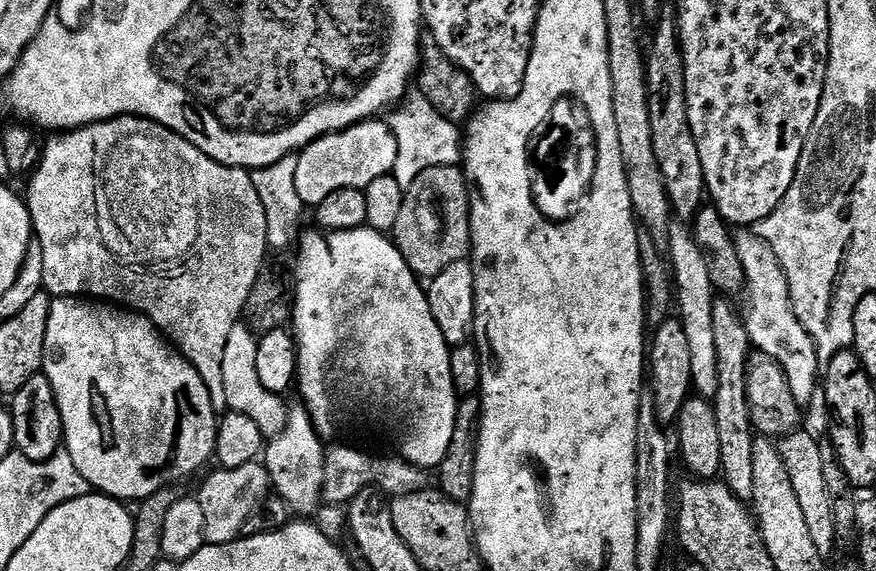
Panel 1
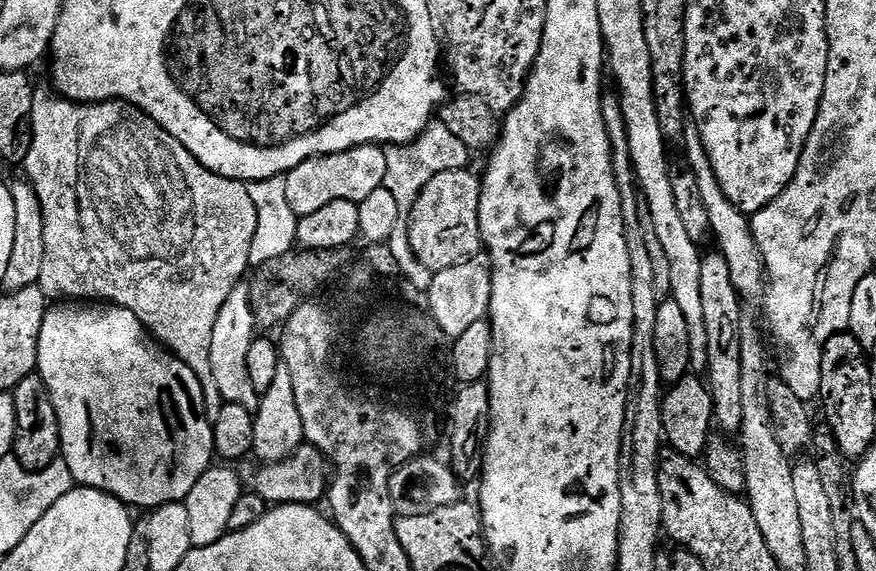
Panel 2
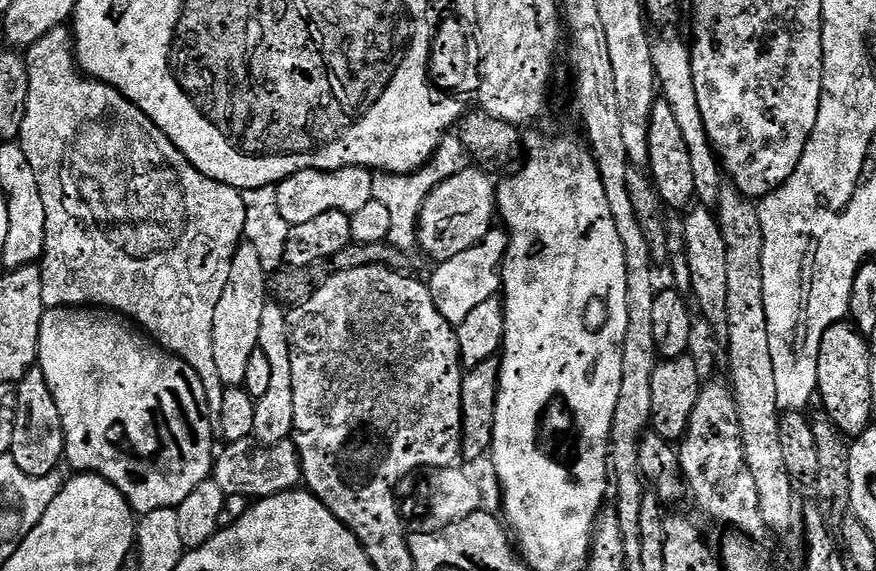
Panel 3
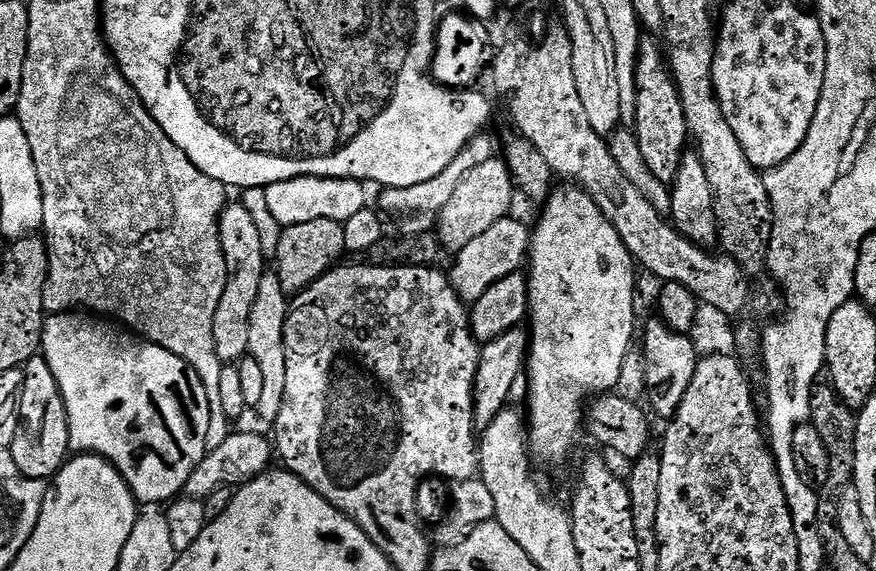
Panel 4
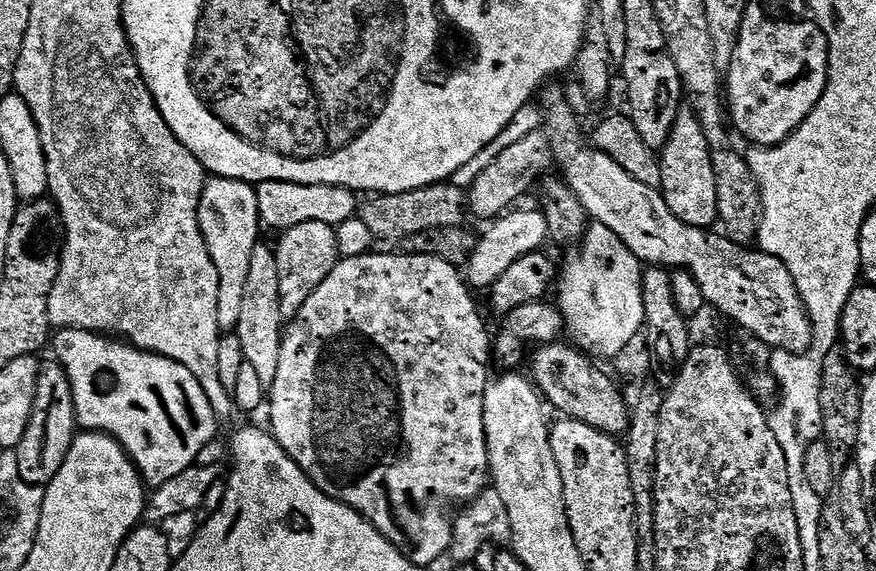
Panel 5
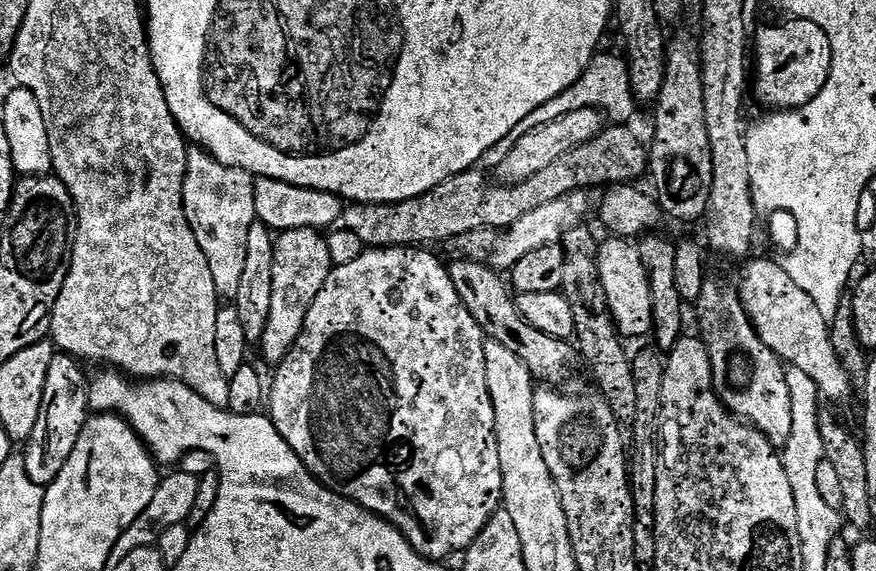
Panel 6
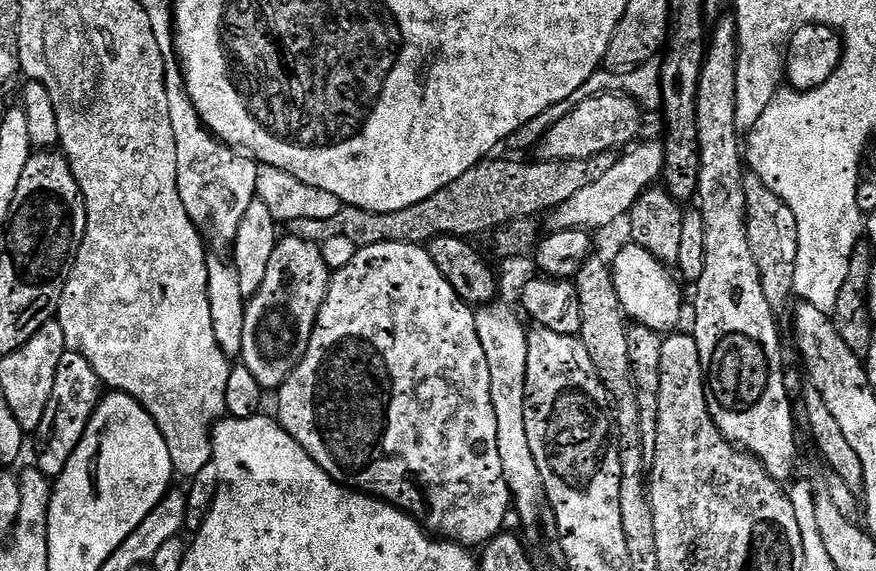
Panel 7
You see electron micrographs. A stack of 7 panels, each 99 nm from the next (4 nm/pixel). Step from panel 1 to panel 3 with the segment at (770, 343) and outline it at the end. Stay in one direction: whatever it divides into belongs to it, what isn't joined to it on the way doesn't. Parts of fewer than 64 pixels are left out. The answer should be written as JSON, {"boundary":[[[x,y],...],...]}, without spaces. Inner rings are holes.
{"boundary":[[[660,30],[651,37],[652,61],[656,67],[656,79],[663,99],[670,102],[674,109],[674,118],[686,137],[686,146],[690,149],[690,163],[694,170],[694,190],[701,205],[716,206],[720,203],[720,191],[726,186],[722,175],[722,165],[712,147],[710,138],[702,122],[702,110],[698,110],[698,94],[694,90],[694,70],[692,69],[692,50],[687,39],[684,40],[676,30]]]}

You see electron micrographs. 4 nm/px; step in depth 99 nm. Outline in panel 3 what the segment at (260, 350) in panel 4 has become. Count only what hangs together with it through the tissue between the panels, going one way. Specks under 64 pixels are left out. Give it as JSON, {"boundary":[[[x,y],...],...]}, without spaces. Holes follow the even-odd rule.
{"boundary":[[[275,302],[265,303],[262,310],[262,322],[258,330],[258,338],[260,343],[258,350],[262,354],[266,354],[267,360],[270,361],[270,387],[266,390],[266,394],[262,394],[262,398],[256,401],[256,409],[254,410],[254,430],[252,436],[261,444],[277,444],[283,440],[289,439],[294,426],[294,382],[290,374],[290,346],[288,345],[288,312],[281,305]]]}

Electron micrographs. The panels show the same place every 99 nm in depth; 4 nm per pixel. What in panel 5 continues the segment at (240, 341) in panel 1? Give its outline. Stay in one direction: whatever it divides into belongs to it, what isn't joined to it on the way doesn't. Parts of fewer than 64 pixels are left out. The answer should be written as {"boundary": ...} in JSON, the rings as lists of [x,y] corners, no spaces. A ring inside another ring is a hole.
{"boundary":[[[209,179],[198,206],[198,226],[214,262],[214,270],[218,270],[218,326],[221,330],[235,329],[242,315],[242,297],[250,274],[250,258],[254,255],[254,246],[262,240],[255,187],[245,180]]]}

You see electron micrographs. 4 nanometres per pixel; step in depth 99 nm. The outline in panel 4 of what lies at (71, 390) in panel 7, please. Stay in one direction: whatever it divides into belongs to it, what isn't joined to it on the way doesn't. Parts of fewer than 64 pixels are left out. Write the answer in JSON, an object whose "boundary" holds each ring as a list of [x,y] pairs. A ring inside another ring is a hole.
{"boundary":[[[42,354],[27,360],[22,371],[24,381],[20,391],[20,421],[10,451],[14,466],[18,466],[26,478],[48,482],[64,467],[70,456],[66,406],[58,390],[58,382],[54,382],[54,374],[50,374],[50,366]]]}

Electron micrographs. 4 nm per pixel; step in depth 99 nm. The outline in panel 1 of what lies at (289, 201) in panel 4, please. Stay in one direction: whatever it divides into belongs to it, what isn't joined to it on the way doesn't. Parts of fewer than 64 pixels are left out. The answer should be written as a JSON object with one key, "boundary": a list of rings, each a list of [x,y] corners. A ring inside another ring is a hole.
{"boundary":[[[373,118],[361,120],[341,132],[331,132],[328,136],[320,136],[314,143],[306,145],[298,155],[297,192],[304,206],[321,204],[334,190],[366,189],[374,178],[392,175],[394,162],[398,162],[398,142],[394,138],[391,127],[383,124],[383,119]]]}

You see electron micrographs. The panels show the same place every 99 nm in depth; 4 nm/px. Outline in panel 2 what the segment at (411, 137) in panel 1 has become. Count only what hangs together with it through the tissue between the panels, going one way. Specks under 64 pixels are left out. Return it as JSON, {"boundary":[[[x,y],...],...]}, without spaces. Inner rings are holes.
{"boundary":[[[438,118],[433,119],[417,140],[411,140],[408,144],[394,144],[387,149],[384,188],[394,194],[401,213],[407,214],[412,211],[414,202],[418,202],[418,194],[426,190],[426,182],[430,182],[430,178],[446,170],[467,169],[468,159],[468,148],[462,146],[460,139],[447,126],[442,126]]]}

